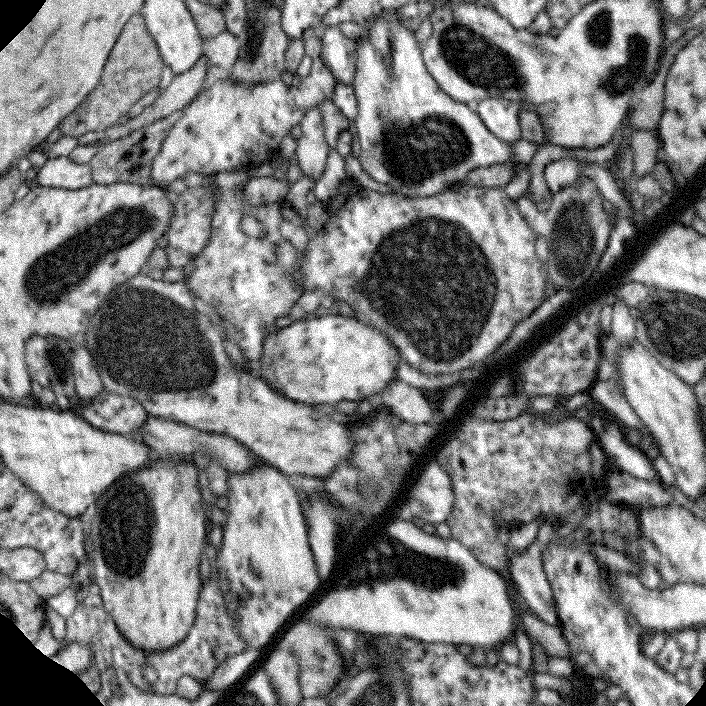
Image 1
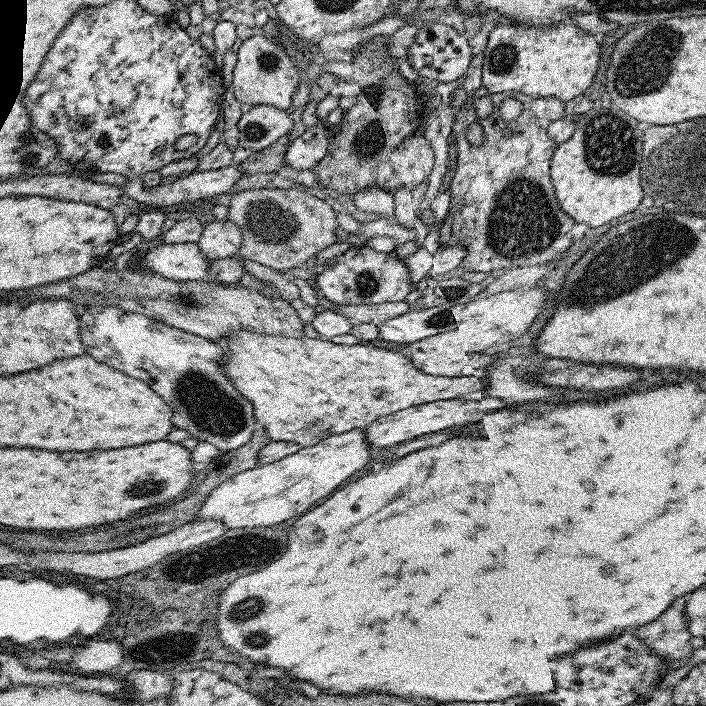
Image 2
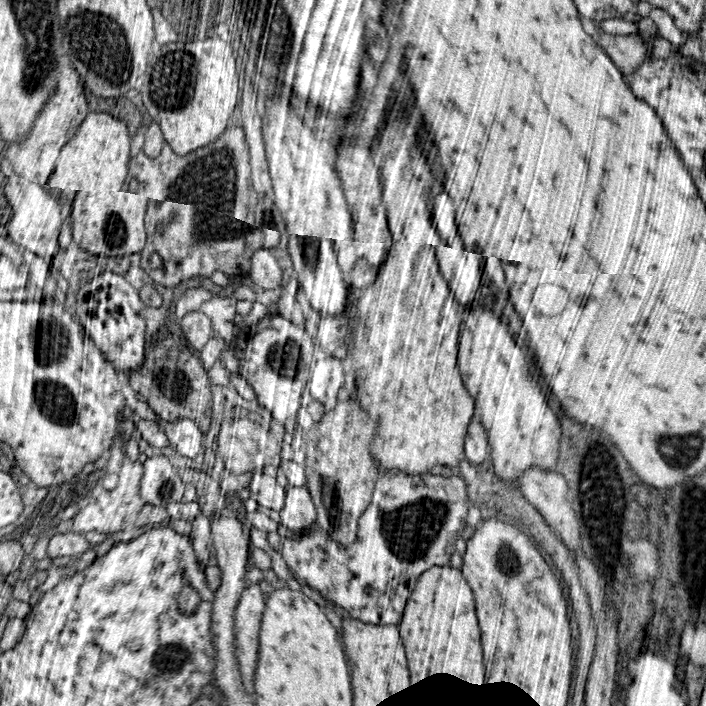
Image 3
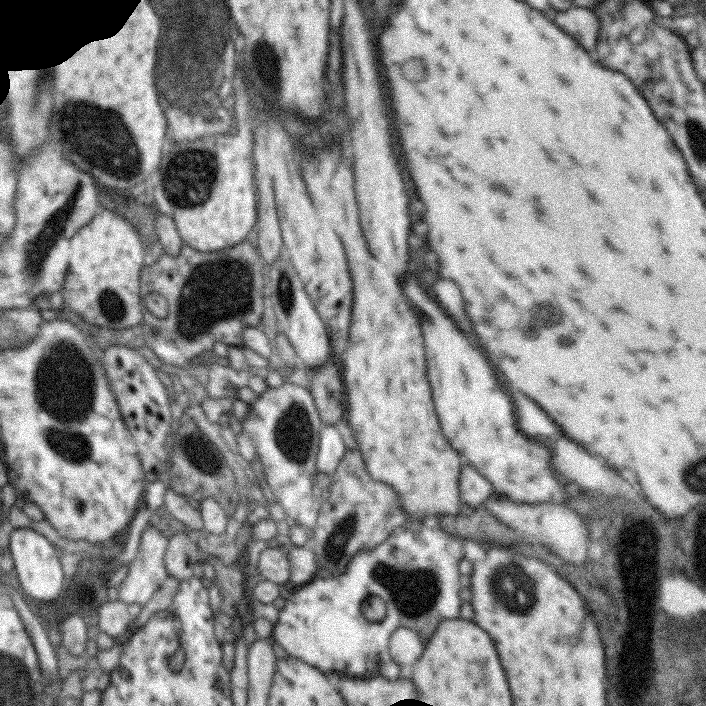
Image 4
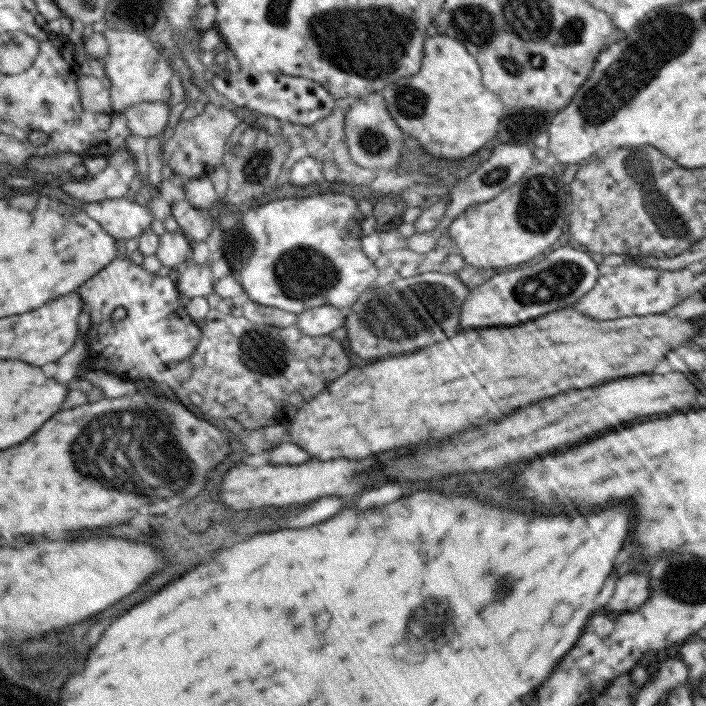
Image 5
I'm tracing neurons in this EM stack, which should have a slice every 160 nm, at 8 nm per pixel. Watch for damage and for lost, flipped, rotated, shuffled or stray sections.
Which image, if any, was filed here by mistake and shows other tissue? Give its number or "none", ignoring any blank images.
1

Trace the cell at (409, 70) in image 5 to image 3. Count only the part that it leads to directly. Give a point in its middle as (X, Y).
(48, 387)

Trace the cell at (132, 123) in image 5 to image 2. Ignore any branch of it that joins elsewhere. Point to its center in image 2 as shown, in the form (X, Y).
(258, 128)

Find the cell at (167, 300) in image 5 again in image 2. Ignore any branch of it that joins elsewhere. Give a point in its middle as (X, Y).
(182, 367)

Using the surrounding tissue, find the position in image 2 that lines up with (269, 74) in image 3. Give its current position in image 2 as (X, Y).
(606, 263)

